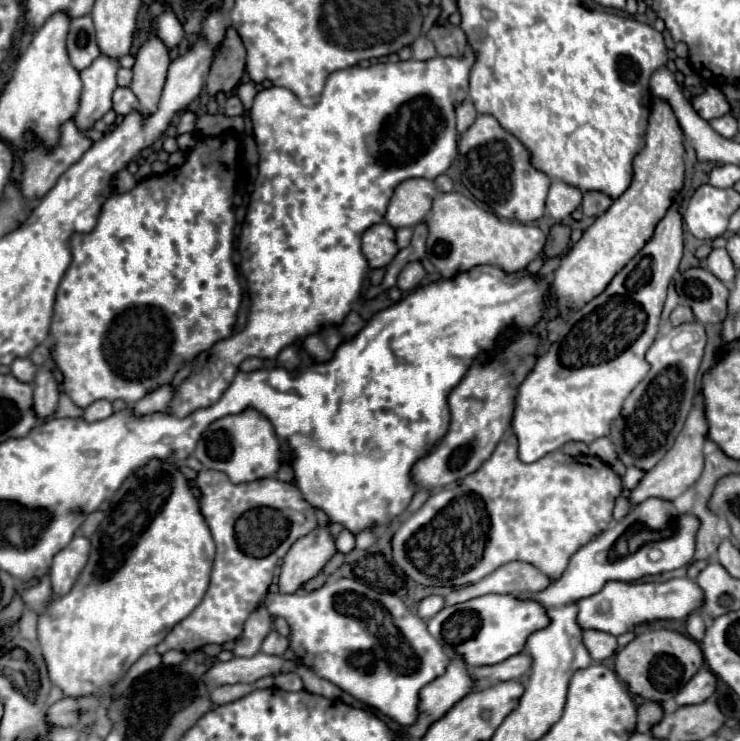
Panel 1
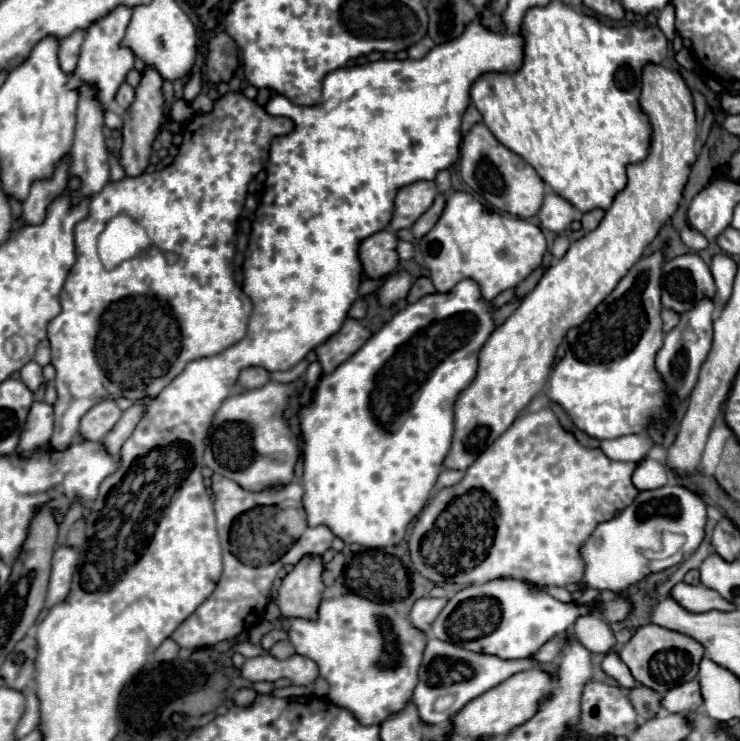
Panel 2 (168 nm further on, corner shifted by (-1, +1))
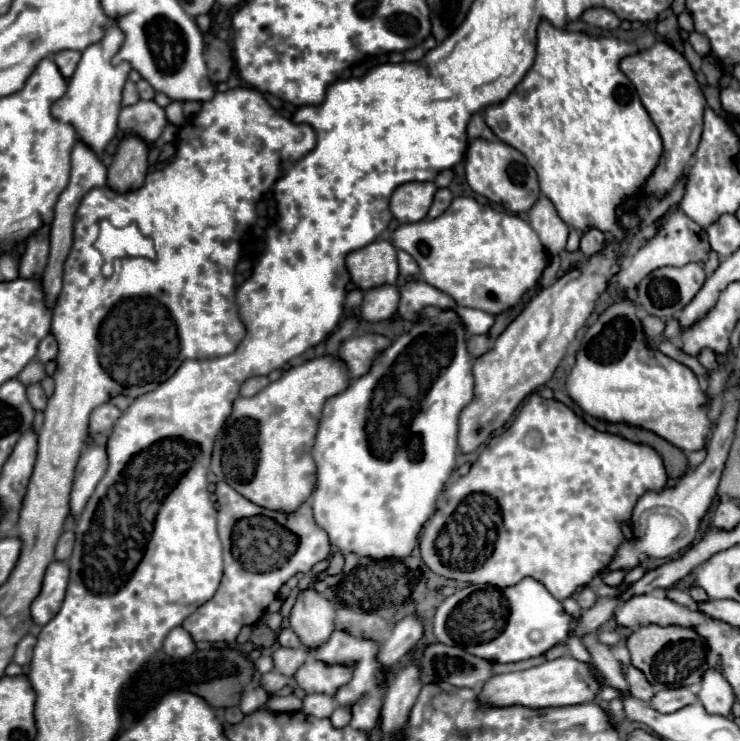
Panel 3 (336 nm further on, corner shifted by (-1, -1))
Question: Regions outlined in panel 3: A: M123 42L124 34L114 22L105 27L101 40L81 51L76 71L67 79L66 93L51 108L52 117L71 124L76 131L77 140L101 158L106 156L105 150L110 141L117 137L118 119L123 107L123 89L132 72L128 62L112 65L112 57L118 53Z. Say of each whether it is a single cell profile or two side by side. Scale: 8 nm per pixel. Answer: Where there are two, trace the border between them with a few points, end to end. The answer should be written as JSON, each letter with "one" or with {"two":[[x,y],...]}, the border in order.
{"A":"one"}

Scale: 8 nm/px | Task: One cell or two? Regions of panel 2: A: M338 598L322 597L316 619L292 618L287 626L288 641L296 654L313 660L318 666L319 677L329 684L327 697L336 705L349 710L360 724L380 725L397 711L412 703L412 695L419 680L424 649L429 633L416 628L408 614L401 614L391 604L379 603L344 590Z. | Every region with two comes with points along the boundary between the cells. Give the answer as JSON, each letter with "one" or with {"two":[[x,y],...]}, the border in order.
{"A":"one"}

